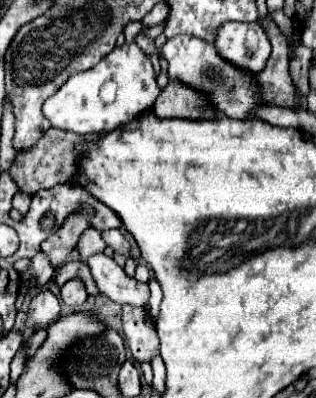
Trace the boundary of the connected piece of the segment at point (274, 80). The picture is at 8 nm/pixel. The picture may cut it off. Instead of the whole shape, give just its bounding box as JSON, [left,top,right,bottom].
[260,18,296,108]

